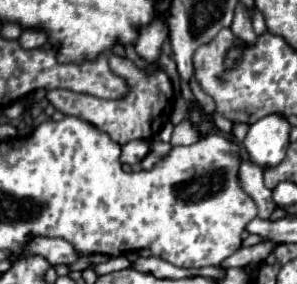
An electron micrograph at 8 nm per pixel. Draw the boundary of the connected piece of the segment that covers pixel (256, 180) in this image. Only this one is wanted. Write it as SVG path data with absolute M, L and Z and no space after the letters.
M245 162L239 170L239 178L243 190L255 200L259 208L259 218L267 220L275 210L275 202L271 200L271 190L263 184L263 170L259 166L249 166L249 162Z

